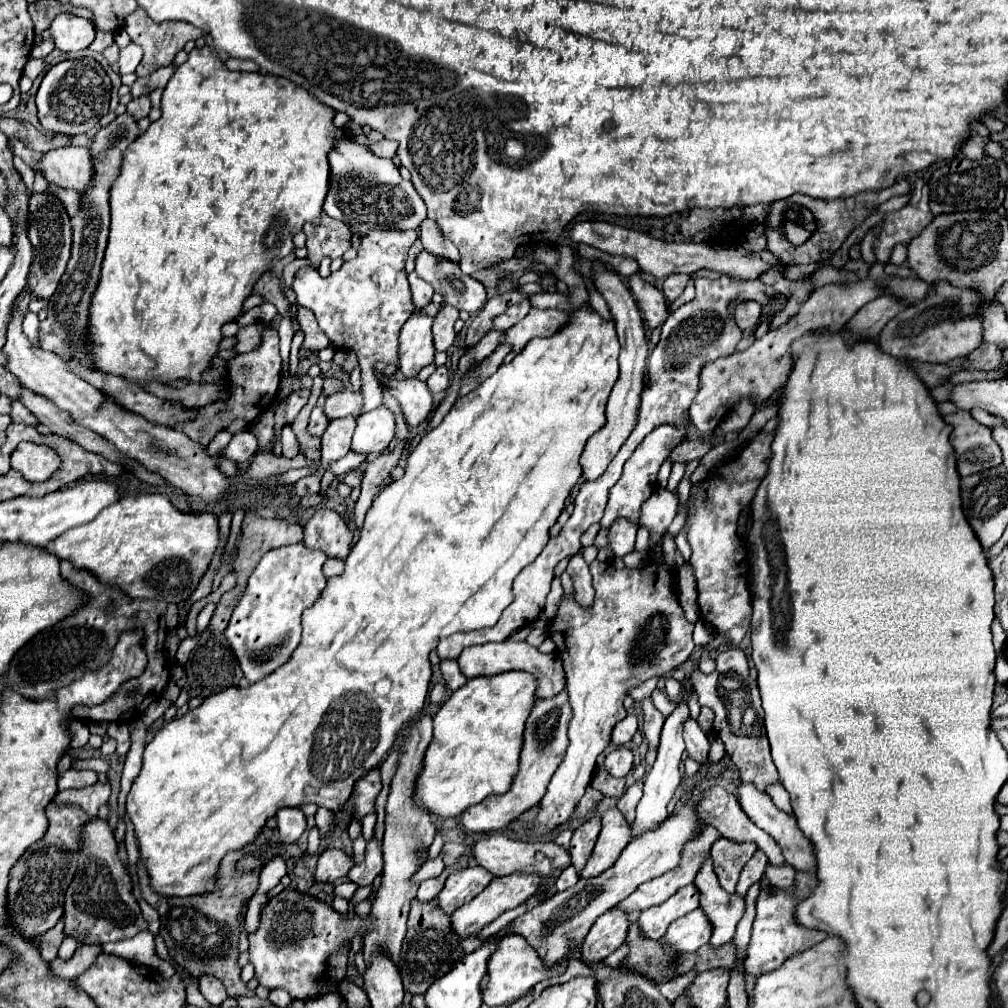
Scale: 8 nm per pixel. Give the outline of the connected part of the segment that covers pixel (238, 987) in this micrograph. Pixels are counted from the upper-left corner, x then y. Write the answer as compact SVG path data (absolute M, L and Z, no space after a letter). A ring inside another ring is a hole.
M243 850L229 852L217 870L215 876L215 890L207 894L197 894L197 896L187 896L187 898L165 898L157 892L151 890L149 876L147 876L147 866L145 860L139 858L137 862L137 876L139 876L139 886L141 886L141 896L159 912L161 918L161 936L167 944L169 956L181 964L185 970L189 970L195 978L201 974L211 974L217 976L223 984L229 996L253 996L253 992L247 990L247 986L241 982L239 974L241 968L237 966L237 940L239 940L239 924L237 916L241 912L241 906L247 898L251 898L259 886L259 874L237 874L235 872L235 862L243 856Z

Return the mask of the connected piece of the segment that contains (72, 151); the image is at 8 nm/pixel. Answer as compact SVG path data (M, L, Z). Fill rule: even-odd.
M75 146L49 150L39 164L39 172L51 184L57 184L61 188L73 188L77 192L85 192L95 176L89 148Z

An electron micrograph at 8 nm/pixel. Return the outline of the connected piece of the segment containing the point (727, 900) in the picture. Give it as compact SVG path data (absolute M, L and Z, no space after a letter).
M711 858L701 866L695 878L695 886L701 892L701 908L713 924L713 936L709 944L715 948L727 944L729 940L733 940L735 926L745 912L745 898L729 894L719 886Z

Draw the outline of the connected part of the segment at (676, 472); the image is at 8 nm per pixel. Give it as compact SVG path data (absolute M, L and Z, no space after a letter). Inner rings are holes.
M684 463L673 464L667 484L667 489L669 491L674 492L677 490L678 484L685 473L685 466Z

